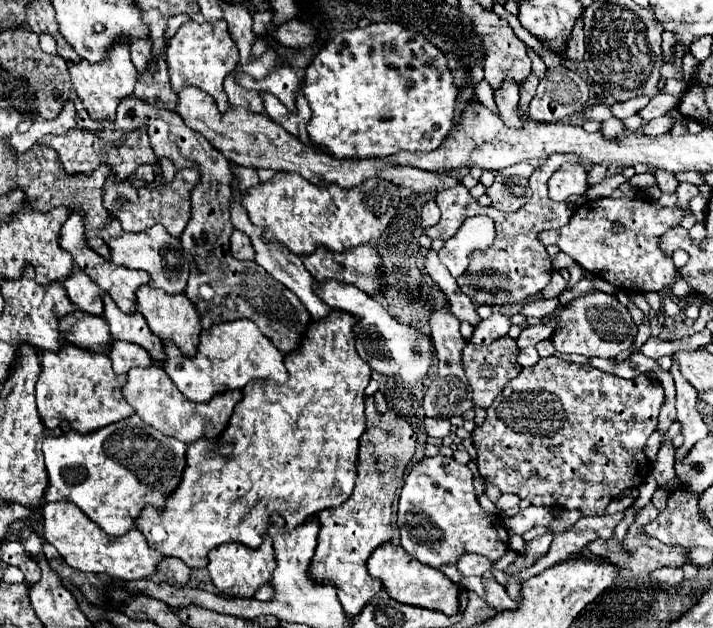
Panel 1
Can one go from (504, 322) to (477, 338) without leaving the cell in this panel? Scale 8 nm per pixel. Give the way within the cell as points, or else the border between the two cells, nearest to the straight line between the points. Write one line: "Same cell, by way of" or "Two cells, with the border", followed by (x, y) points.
Same cell, by way of (477, 336)

